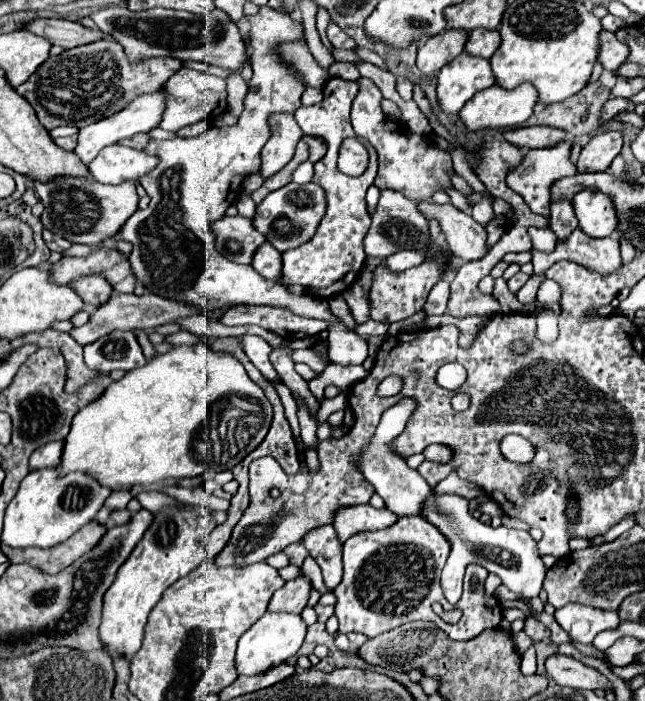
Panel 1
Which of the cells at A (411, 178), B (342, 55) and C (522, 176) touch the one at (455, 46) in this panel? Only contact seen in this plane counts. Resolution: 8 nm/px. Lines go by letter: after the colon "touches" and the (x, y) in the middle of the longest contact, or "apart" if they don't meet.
A: apart
B: apart
C: apart

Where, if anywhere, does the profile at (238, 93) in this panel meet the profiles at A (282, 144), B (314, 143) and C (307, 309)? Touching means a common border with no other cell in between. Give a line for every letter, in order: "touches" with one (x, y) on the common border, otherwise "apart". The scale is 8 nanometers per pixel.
A: apart
B: apart
C: touches (244, 100)

